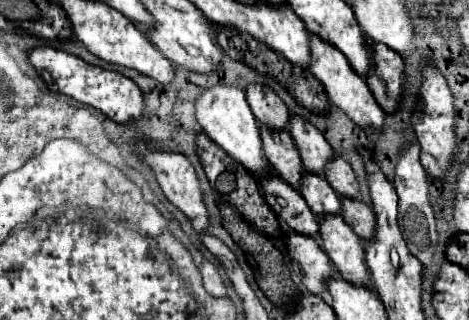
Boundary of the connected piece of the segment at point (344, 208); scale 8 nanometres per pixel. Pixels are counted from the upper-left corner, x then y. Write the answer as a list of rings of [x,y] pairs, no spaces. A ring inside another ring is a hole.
[[[341,197],[341,215],[361,239],[371,239],[375,235],[375,215],[371,213],[369,205]]]

